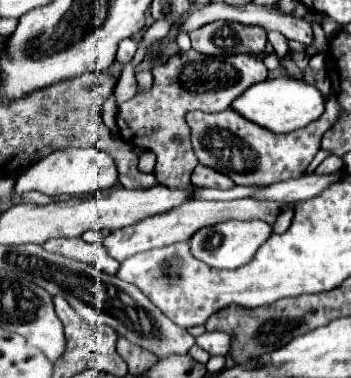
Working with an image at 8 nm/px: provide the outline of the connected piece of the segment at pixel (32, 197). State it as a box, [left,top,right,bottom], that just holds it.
[19,193,53,205]

